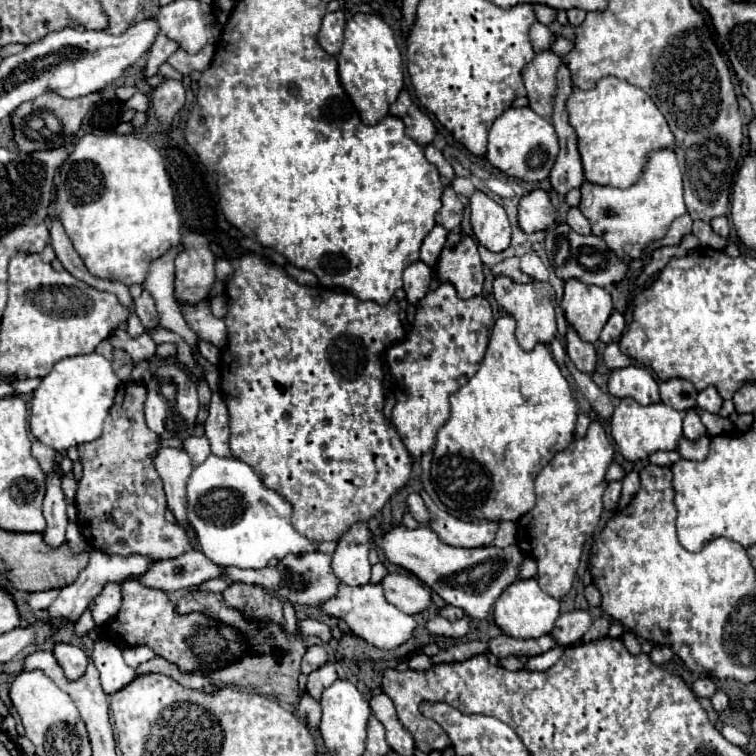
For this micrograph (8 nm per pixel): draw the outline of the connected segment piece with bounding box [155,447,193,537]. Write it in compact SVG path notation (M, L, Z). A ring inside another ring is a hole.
M161 447L155 455L155 467L163 479L167 509L173 513L175 523L185 527L187 535L193 537L193 527L187 517L187 479L193 471L191 457L181 449Z

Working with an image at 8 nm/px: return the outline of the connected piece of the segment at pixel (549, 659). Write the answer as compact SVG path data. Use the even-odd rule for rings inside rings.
M555 645L553 649L549 649L547 653L541 653L541 655L535 655L535 657L529 657L525 667L531 669L531 671L547 671L551 665L555 665L559 661L559 657L563 655L565 647L563 645Z

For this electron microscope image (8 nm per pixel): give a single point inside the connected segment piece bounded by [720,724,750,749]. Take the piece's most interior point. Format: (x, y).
(733, 735)

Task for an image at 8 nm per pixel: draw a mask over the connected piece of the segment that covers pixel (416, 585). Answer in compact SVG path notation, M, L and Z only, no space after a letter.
M389 573L381 583L387 601L407 615L417 615L433 605L429 589L415 575Z

